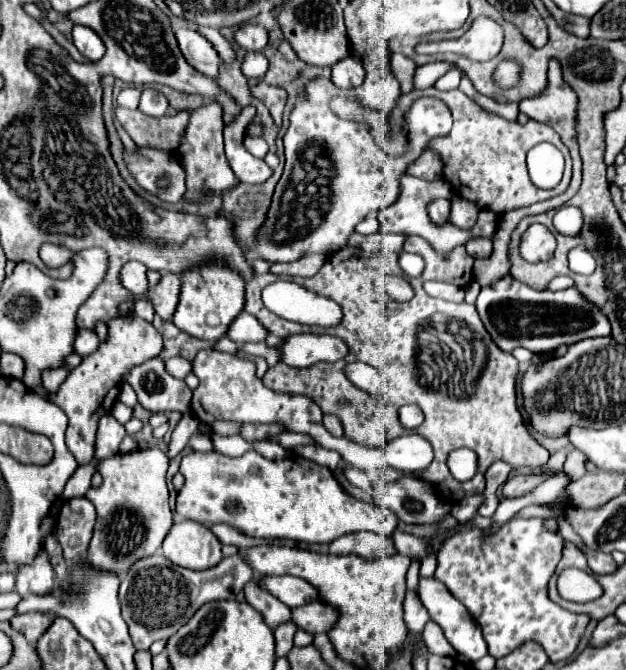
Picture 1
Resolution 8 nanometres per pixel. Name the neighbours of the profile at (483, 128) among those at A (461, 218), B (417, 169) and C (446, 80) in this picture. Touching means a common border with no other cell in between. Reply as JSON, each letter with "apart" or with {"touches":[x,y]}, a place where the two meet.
{"A":{"touches":[469,201]},"B":{"touches":[439,160]},"C":{"touches":[444,91]}}

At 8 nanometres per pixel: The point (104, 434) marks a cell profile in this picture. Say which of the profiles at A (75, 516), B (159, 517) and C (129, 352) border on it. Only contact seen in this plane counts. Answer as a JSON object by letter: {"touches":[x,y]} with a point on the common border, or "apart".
{"A":"apart","B":{"touches":[108,456]},"C":{"touches":[96,432]}}

